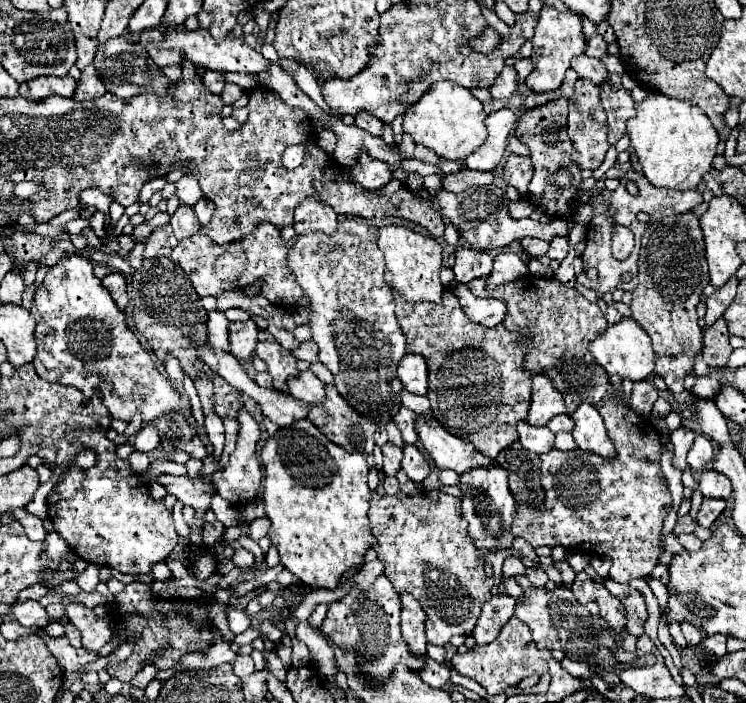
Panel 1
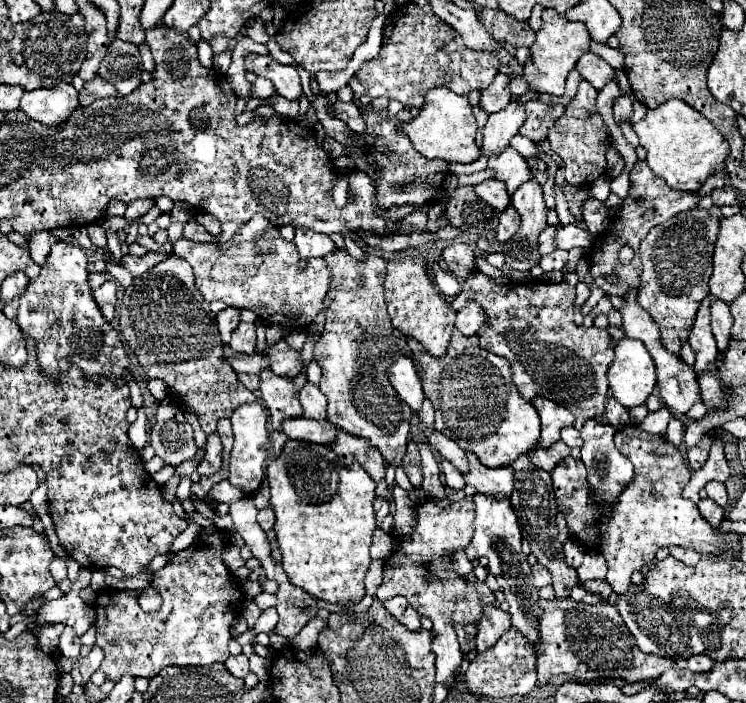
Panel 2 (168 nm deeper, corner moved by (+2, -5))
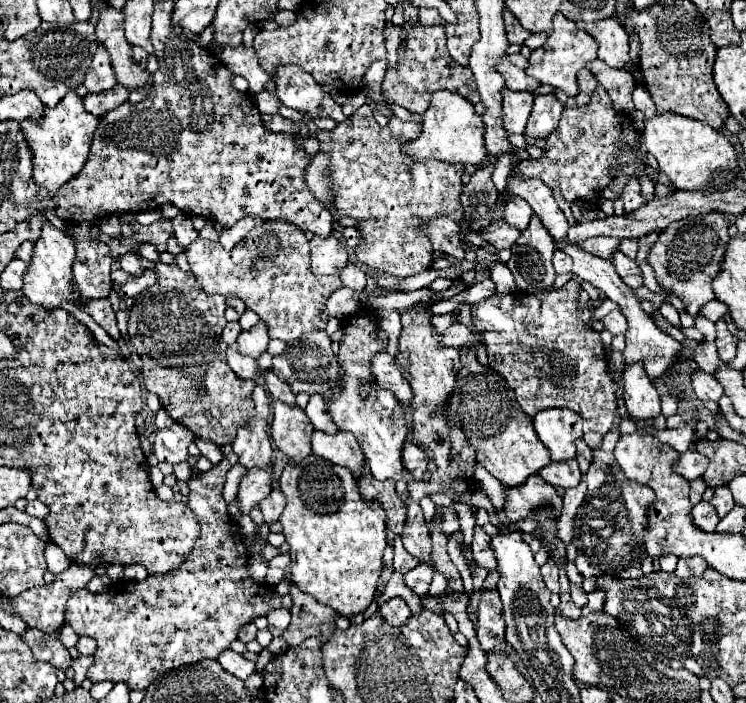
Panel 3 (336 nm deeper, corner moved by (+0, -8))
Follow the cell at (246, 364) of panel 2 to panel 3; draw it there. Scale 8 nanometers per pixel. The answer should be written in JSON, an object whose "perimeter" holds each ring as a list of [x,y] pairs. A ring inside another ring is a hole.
{"perimeter":[[[271,370],[261,372],[261,376],[263,376],[263,382],[267,384],[267,390],[269,390],[269,394],[273,398],[277,398],[277,400],[281,400],[285,404],[295,404],[295,394],[291,392],[289,384],[285,384],[281,378],[277,378]]]}

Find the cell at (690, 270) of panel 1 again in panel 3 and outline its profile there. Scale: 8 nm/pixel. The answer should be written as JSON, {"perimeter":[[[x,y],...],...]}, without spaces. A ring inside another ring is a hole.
{"perimeter":[[[723,212],[687,216],[669,224],[647,254],[647,262],[653,266],[659,286],[667,290],[667,294],[675,294],[677,298],[681,298],[681,302],[685,304],[685,312],[691,316],[695,316],[705,302],[715,298],[711,280],[719,272],[719,262],[725,254],[725,244],[729,240],[727,228],[729,220]]]}

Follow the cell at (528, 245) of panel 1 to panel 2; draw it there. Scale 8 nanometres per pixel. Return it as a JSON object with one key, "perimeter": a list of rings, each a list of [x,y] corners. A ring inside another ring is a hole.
{"perimeter":[[[547,227],[541,235],[539,235],[539,251],[543,253],[543,255],[549,255],[551,251],[555,251],[557,249],[557,243],[555,243],[555,231],[557,231],[559,227]]]}

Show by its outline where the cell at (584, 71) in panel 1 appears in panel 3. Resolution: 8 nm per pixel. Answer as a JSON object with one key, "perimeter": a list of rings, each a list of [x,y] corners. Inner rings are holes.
{"perimeter":[[[595,58],[593,62],[589,62],[587,68],[593,72],[593,76],[597,78],[597,82],[609,92],[609,96],[613,100],[613,108],[617,108],[617,112],[625,112],[627,114],[627,112],[633,110],[631,92],[635,88],[635,78],[627,70],[609,68],[599,58]]]}

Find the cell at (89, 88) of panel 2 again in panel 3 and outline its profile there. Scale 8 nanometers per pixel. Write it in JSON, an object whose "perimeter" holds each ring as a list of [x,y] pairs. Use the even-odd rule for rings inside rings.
{"perimeter":[[[115,84],[109,92],[97,92],[97,94],[89,92],[83,98],[83,106],[87,112],[91,112],[95,116],[103,116],[105,112],[123,104],[127,98],[129,98],[129,90],[121,88],[121,84]]]}

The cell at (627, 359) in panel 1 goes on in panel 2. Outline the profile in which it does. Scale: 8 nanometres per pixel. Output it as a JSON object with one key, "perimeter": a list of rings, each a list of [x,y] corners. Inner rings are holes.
{"perimeter":[[[621,339],[609,367],[613,397],[627,409],[643,405],[655,389],[655,365],[645,345],[635,339]]]}

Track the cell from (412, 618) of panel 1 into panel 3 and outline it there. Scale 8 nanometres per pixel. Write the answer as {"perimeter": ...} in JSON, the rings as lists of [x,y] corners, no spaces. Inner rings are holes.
{"perimeter":[[[391,598],[379,608],[379,612],[391,626],[403,626],[411,618],[411,610],[401,598]]]}

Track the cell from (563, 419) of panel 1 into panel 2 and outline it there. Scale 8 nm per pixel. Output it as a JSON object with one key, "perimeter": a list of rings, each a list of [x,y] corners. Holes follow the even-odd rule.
{"perimeter":[[[575,427],[563,429],[561,439],[563,439],[563,443],[569,445],[569,447],[581,447],[581,445],[583,445],[583,439],[581,439],[581,435],[579,435],[579,431],[577,431]]]}

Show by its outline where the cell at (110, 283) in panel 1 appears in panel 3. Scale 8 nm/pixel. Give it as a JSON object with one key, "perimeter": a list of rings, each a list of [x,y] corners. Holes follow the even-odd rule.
{"perimeter":[[[97,298],[97,300],[89,300],[85,304],[87,314],[101,326],[105,328],[105,332],[109,336],[113,336],[115,340],[119,338],[119,328],[117,328],[117,320],[115,320],[115,312],[111,308],[111,302],[107,298]]]}

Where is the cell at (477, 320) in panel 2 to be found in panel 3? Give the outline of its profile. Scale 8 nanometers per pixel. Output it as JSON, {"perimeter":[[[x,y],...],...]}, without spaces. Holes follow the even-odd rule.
{"perimeter":[[[453,322],[451,328],[447,328],[447,330],[443,332],[443,344],[445,344],[445,346],[453,346],[453,348],[471,344],[471,346],[475,348],[475,352],[477,352],[477,358],[479,358],[483,364],[487,364],[485,346],[483,346],[483,344],[477,340],[477,336],[475,336],[465,324],[461,324],[461,322]]]}

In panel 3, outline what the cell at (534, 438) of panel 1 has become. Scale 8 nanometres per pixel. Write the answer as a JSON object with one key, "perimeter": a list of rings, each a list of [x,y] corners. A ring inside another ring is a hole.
{"perimeter":[[[565,460],[565,462],[549,462],[545,468],[541,468],[539,476],[553,484],[555,488],[571,488],[577,486],[581,480],[581,472],[577,466],[577,460]]]}

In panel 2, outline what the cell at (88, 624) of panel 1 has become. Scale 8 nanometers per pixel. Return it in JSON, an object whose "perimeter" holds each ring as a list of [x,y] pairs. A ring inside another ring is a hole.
{"perimeter":[[[93,647],[93,649],[91,649],[91,653],[89,653],[85,659],[81,659],[81,661],[79,661],[79,669],[81,669],[83,685],[85,685],[87,681],[91,679],[91,675],[99,669],[101,661],[103,661],[103,651],[101,651],[99,647]]]}

